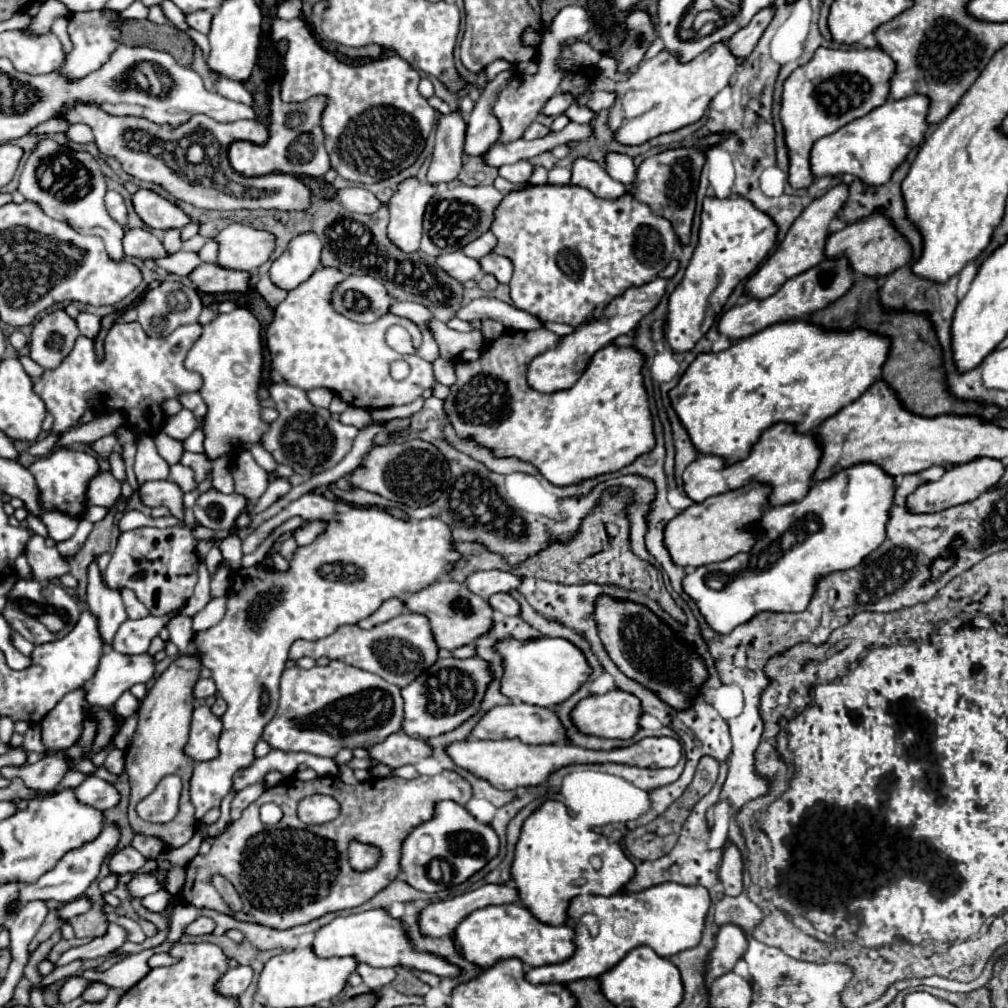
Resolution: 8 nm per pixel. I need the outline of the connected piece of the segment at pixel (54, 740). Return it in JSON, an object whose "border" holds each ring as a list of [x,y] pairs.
{"border":[[[79,688],[65,694],[59,704],[41,720],[43,746],[47,750],[69,748],[79,738],[83,724],[83,708],[87,708],[85,690]]]}

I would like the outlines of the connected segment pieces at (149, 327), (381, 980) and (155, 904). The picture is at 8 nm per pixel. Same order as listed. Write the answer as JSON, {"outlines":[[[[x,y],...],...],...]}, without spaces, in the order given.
{"outlines":[[[[161,282],[157,288],[149,290],[141,302],[137,304],[137,312],[139,312],[139,324],[141,328],[153,336],[153,338],[159,338],[159,336],[169,336],[175,328],[183,326],[183,324],[191,324],[191,322],[197,322],[199,314],[201,314],[201,300],[199,300],[199,294],[197,290],[191,286],[191,284],[181,284],[181,282]]],[[[359,964],[357,974],[363,978],[369,990],[379,990],[381,986],[387,986],[397,978],[397,968],[373,968],[367,964]]],[[[159,890],[145,898],[145,906],[153,912],[163,912],[167,908],[167,904],[169,904],[169,894],[165,890]]]]}

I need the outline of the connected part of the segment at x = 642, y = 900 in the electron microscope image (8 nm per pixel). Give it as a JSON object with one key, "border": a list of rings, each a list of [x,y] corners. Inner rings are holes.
{"border":[[[663,882],[641,892],[619,892],[613,896],[581,894],[573,898],[569,906],[569,916],[571,920],[575,920],[573,922],[575,948],[577,948],[575,954],[561,964],[527,968],[525,978],[531,984],[549,984],[549,982],[569,984],[581,978],[599,978],[637,946],[649,946],[659,956],[665,958],[675,956],[699,944],[709,906],[711,906],[709,892],[703,886],[683,886],[677,882]],[[585,914],[597,916],[601,926],[597,936],[591,936],[589,930],[581,924],[581,918]]]}

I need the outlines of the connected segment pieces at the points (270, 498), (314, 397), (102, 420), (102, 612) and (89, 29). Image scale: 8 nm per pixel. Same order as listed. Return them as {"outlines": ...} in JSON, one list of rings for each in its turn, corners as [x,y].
{"outlines":[[[[278,478],[271,482],[264,492],[263,496],[259,499],[255,508],[251,511],[251,516],[255,516],[263,512],[266,508],[275,503],[281,496],[285,495],[292,486],[286,479]]],[[[325,388],[313,390],[313,392],[309,392],[307,396],[311,398],[311,402],[313,402],[315,406],[321,406],[321,408],[327,408],[327,406],[329,406],[329,402],[331,402],[331,392],[329,392],[329,390],[325,390]]],[[[107,412],[95,420],[77,427],[71,431],[65,432],[57,441],[57,447],[65,447],[75,442],[89,443],[93,442],[125,424],[125,416],[121,412]]],[[[97,562],[89,564],[89,574],[87,574],[87,604],[89,610],[97,616],[99,620],[99,632],[103,640],[109,644],[115,630],[129,618],[125,612],[125,604],[121,600],[121,594],[113,588],[107,586],[103,580]]],[[[91,10],[91,12],[75,12],[69,18],[69,38],[73,42],[73,50],[67,54],[65,64],[61,68],[65,78],[83,78],[93,70],[99,70],[113,50],[119,44],[119,26],[121,26],[121,12],[115,10]]]]}

